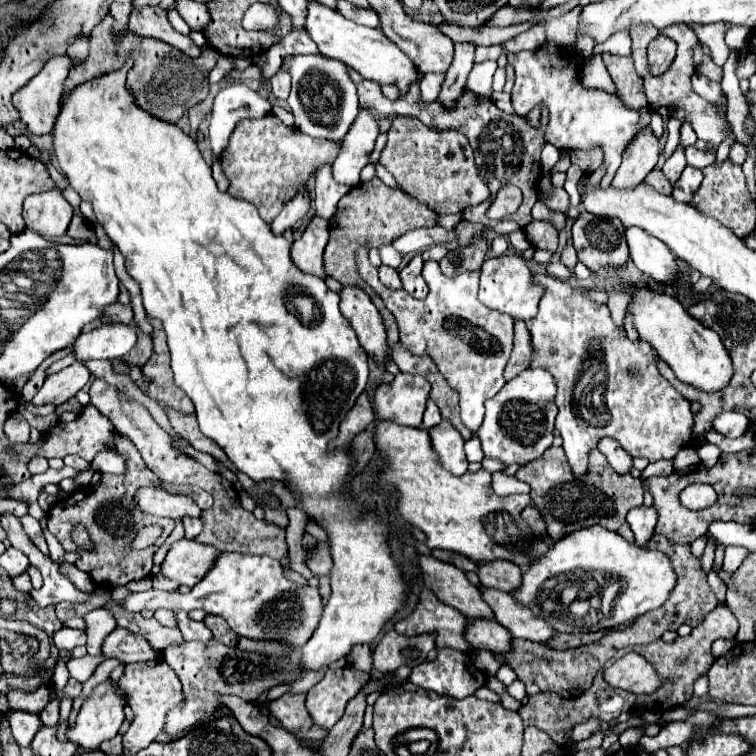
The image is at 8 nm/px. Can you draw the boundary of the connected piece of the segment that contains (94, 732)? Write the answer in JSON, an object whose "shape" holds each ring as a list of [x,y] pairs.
{"shape":[[[107,680],[95,688],[91,698],[79,710],[79,724],[67,728],[69,742],[95,750],[101,742],[117,736],[125,714],[125,696],[115,682]]]}

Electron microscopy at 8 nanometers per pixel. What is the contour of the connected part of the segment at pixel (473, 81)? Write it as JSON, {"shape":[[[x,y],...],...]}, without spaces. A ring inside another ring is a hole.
{"shape":[[[491,60],[491,62],[481,62],[481,64],[475,64],[467,82],[465,82],[465,90],[469,92],[475,92],[479,96],[491,96],[493,90],[491,90],[491,84],[493,84],[493,74],[497,70],[497,62]]]}

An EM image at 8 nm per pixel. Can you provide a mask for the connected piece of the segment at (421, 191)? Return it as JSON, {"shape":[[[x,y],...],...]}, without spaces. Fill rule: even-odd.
{"shape":[[[397,115],[387,132],[387,144],[379,162],[407,194],[439,214],[463,212],[467,206],[481,204],[489,198],[489,188],[479,178],[473,148],[463,132],[425,126],[419,118]]]}

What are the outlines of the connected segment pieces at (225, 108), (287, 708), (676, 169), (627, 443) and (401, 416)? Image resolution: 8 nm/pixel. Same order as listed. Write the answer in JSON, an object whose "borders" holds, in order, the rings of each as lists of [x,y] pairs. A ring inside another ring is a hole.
{"borders":[[[[233,84],[223,88],[213,102],[213,118],[209,124],[209,138],[215,156],[227,148],[227,140],[235,124],[243,118],[263,118],[271,112],[267,98],[249,90],[245,84]]],[[[283,694],[275,702],[257,700],[257,706],[265,704],[269,714],[281,722],[281,726],[295,734],[299,740],[321,742],[327,730],[313,730],[313,722],[305,710],[305,694]]],[[[677,148],[673,152],[673,156],[663,164],[663,174],[667,174],[667,180],[671,184],[675,184],[679,180],[679,176],[681,176],[685,166],[687,166],[687,162],[685,162],[685,156],[683,156],[683,148]]],[[[535,274],[533,284],[539,284],[545,292],[539,300],[539,312],[535,320],[525,320],[527,330],[531,334],[531,346],[533,346],[533,358],[529,362],[531,368],[543,368],[547,370],[557,384],[557,396],[555,404],[559,408],[555,428],[559,430],[563,438],[563,450],[565,456],[573,468],[573,474],[585,474],[587,472],[587,454],[597,446],[597,442],[605,436],[619,440],[619,444],[631,454],[647,458],[649,462],[657,460],[671,460],[683,446],[689,444],[691,428],[693,428],[693,412],[689,410],[689,400],[683,398],[657,370],[655,360],[657,352],[651,348],[651,344],[643,340],[627,340],[625,332],[621,332],[609,314],[607,304],[597,304],[585,298],[585,290],[571,287],[567,281],[551,278],[547,274]],[[585,366],[585,398],[581,402],[575,400],[575,384],[583,372]]],[[[399,372],[391,384],[381,382],[373,392],[373,406],[381,420],[419,428],[423,422],[429,382],[423,376]]]]}

